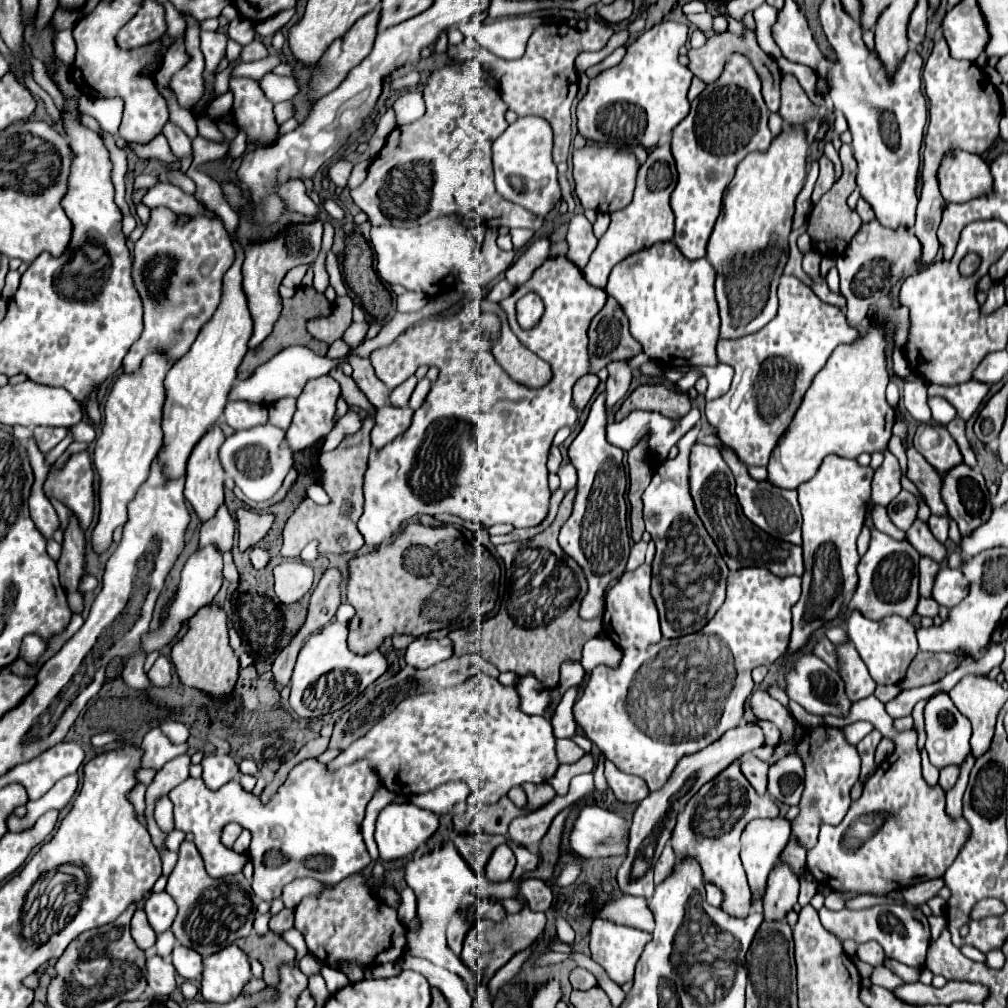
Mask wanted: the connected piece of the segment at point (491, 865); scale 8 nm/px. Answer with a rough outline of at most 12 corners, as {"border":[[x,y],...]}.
{"border":[[500,844],[488,864],[486,880],[510,880],[516,856]]}

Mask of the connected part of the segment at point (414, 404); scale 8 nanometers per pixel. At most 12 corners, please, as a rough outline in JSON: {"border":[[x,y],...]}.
{"border":[[422,378],[410,398],[412,410],[424,404],[432,380]]}

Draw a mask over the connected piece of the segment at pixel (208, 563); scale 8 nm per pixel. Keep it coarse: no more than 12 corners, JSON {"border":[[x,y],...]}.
{"border":[[196,550],[166,624],[142,638],[146,654],[168,644],[182,622],[222,586],[222,552]]}

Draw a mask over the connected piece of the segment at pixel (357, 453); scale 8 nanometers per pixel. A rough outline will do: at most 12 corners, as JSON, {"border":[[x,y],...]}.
{"border":[[374,416],[320,456],[330,504],[310,498],[284,526],[282,556],[310,540],[358,552]]}

